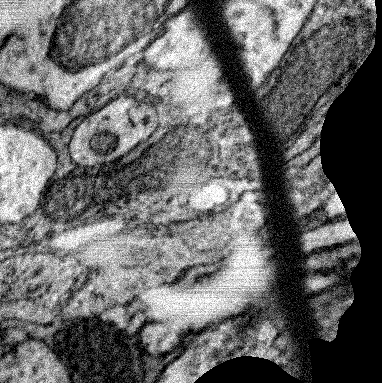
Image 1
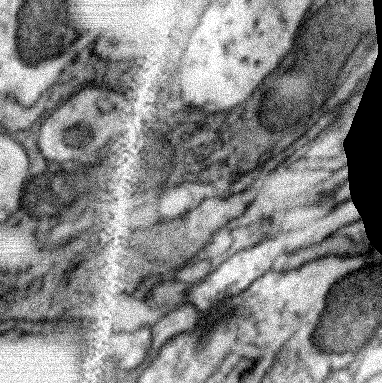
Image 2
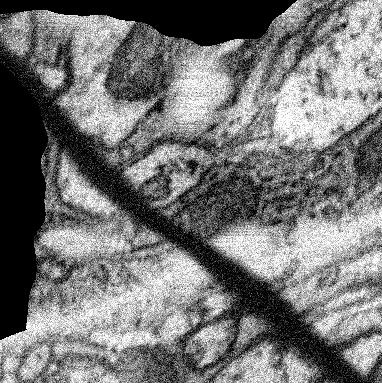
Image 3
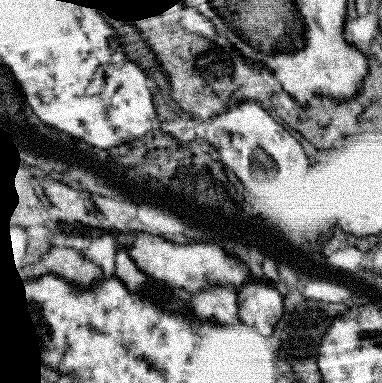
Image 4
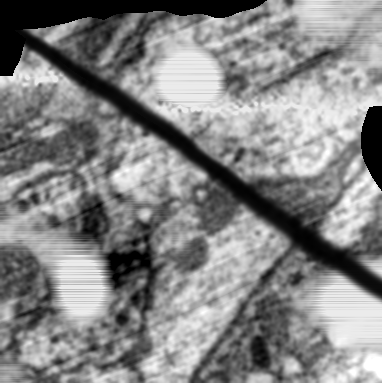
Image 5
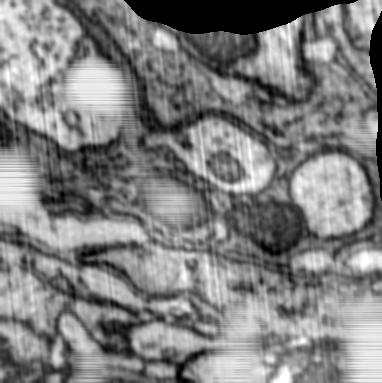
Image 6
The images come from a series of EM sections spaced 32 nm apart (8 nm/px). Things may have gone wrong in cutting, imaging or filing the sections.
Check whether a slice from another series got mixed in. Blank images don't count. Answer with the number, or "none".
5

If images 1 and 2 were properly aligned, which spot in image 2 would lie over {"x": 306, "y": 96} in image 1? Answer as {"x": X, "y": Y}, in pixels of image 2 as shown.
{"x": 324, "y": 72}

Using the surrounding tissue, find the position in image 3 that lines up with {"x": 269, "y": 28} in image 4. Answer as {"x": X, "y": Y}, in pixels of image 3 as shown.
{"x": 156, "y": 60}

